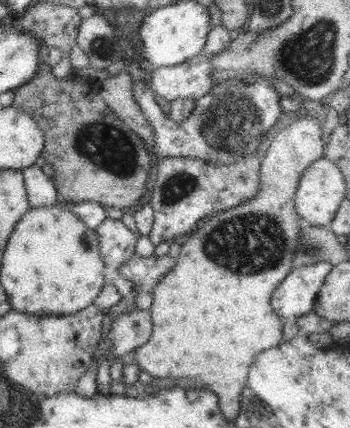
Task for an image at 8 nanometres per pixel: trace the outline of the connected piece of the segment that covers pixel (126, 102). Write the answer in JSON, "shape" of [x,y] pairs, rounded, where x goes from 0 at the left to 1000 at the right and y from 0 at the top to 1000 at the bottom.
{"shape":[[[360,166],[320,175],[289,194],[283,224],[326,269],[349,278],[431,346],[443,339],[440,301],[383,236],[380,196]]]}

